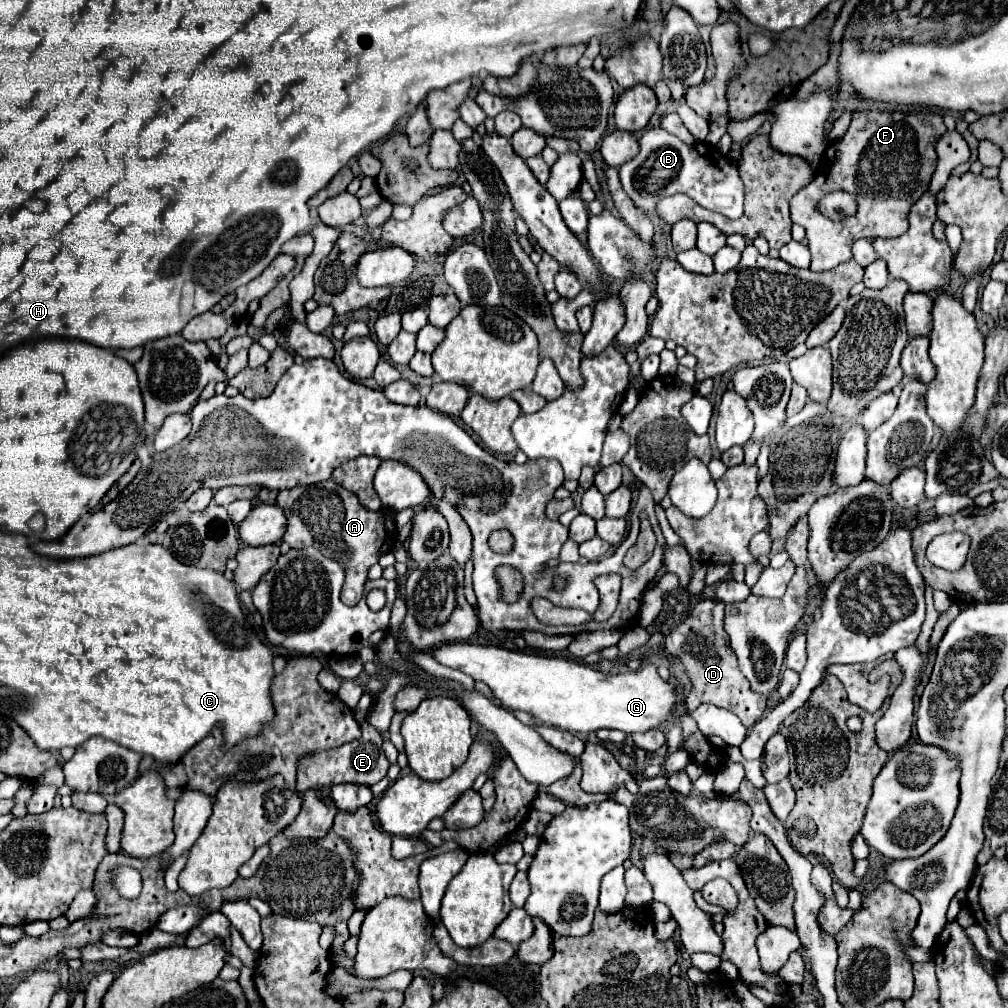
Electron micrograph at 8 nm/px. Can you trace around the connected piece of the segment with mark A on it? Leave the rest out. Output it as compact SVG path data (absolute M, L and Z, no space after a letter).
M334 479L308 485L284 489L276 499L278 507L284 509L288 517L284 541L294 547L314 547L326 557L336 559L346 565L346 583L342 587L342 603L356 605L364 597L364 583L368 581L368 569L378 563L382 553L388 553L396 545L396 523L394 513L388 509L370 511L360 505L358 497L344 489Z

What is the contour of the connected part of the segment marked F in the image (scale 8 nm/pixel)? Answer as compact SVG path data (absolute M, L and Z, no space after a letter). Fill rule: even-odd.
M854 111L844 137L830 143L820 157L816 177L794 195L790 203L792 221L806 229L812 253L812 271L828 271L852 257L850 247L858 239L900 237L908 229L912 201L918 201L930 185L936 169L936 139L946 131L942 115L934 111ZM910 127L916 135L920 157L918 189L910 189ZM830 191L848 191L858 197L858 211L834 223L816 211L816 203Z

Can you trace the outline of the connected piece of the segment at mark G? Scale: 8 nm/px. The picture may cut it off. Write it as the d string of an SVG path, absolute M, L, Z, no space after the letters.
M444 643L430 649L430 655L448 667L454 667L474 681L490 687L492 695L512 711L530 713L538 723L574 733L592 733L598 729L620 729L624 733L650 731L670 721L676 707L674 687L660 679L656 665L646 663L638 671L610 675L562 657L528 655L494 645Z

